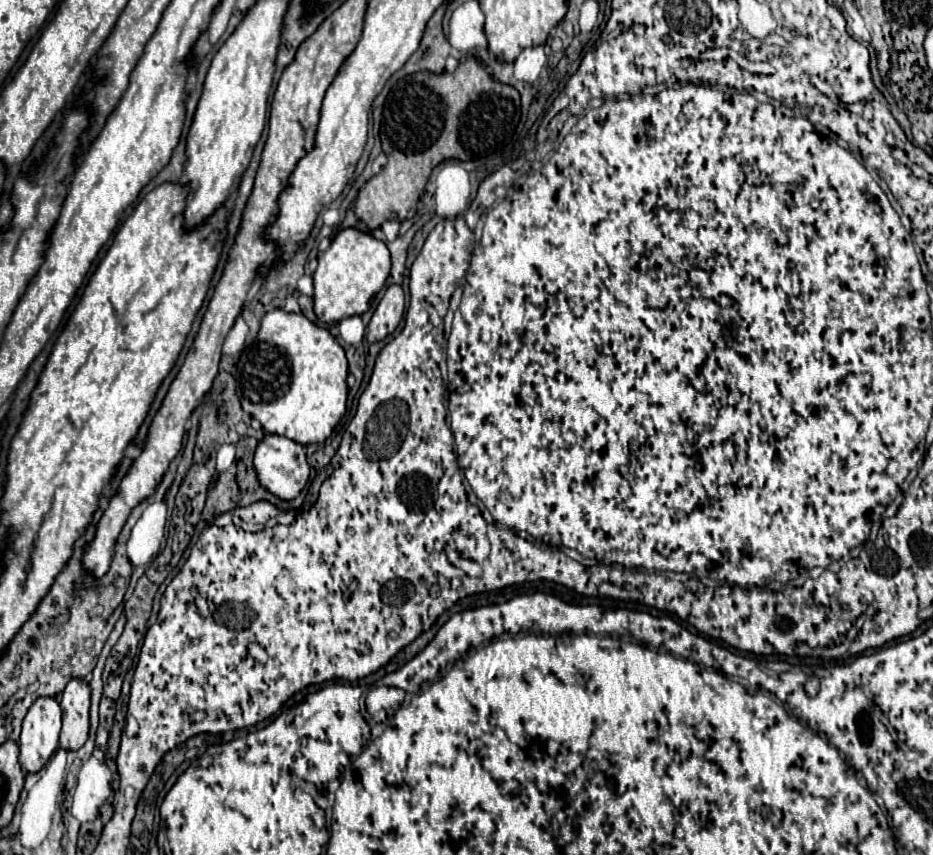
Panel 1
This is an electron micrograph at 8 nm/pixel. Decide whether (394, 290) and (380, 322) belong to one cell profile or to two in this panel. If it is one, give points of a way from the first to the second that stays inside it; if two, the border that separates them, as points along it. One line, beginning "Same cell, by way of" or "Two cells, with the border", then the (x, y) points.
Same cell, by way of (380, 315)

